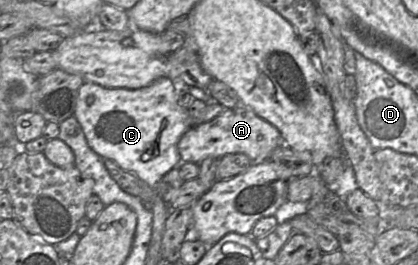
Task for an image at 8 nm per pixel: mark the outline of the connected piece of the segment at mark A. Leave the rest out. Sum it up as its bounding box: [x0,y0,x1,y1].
[178,105,283,164]

